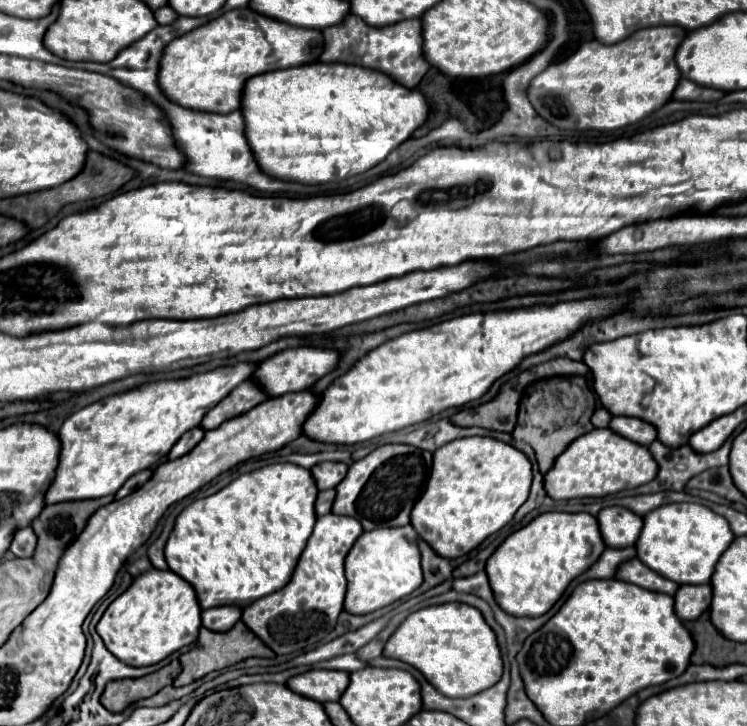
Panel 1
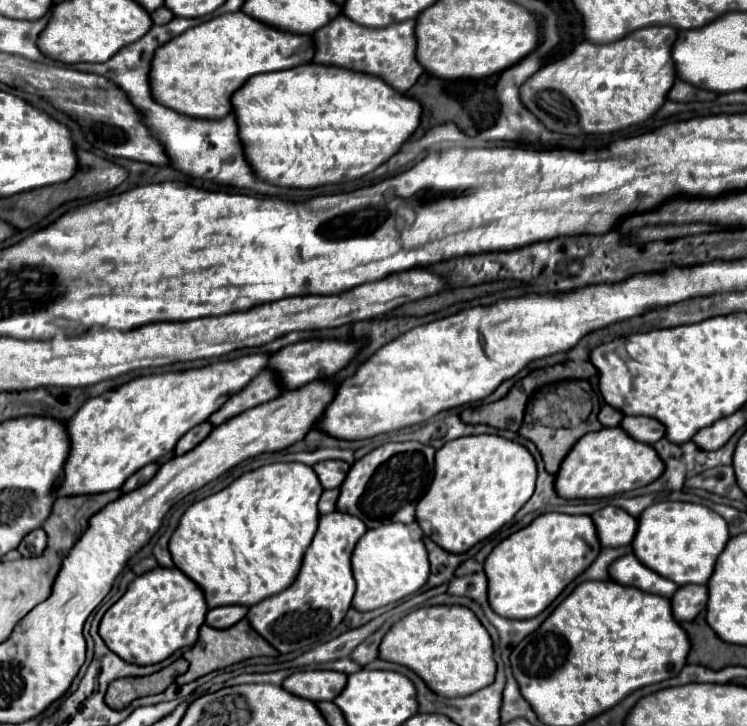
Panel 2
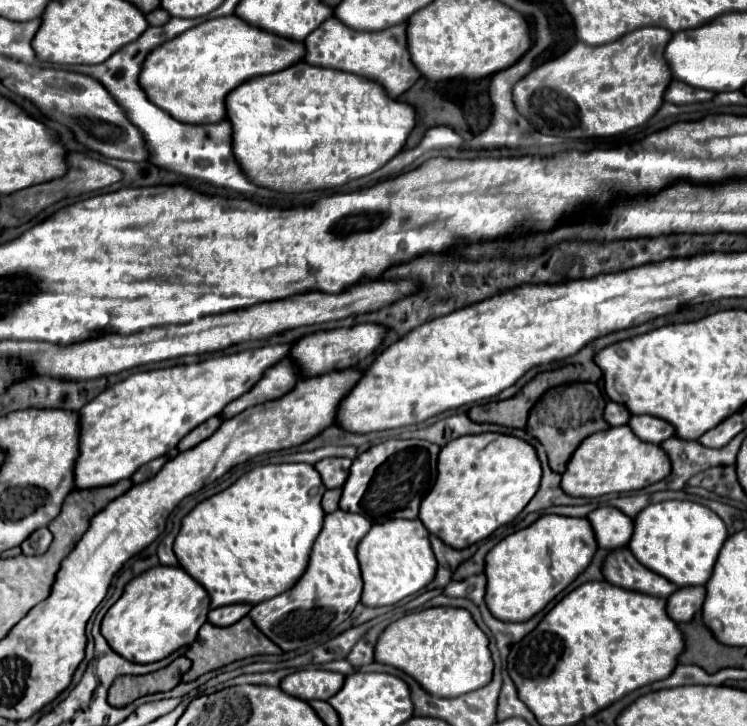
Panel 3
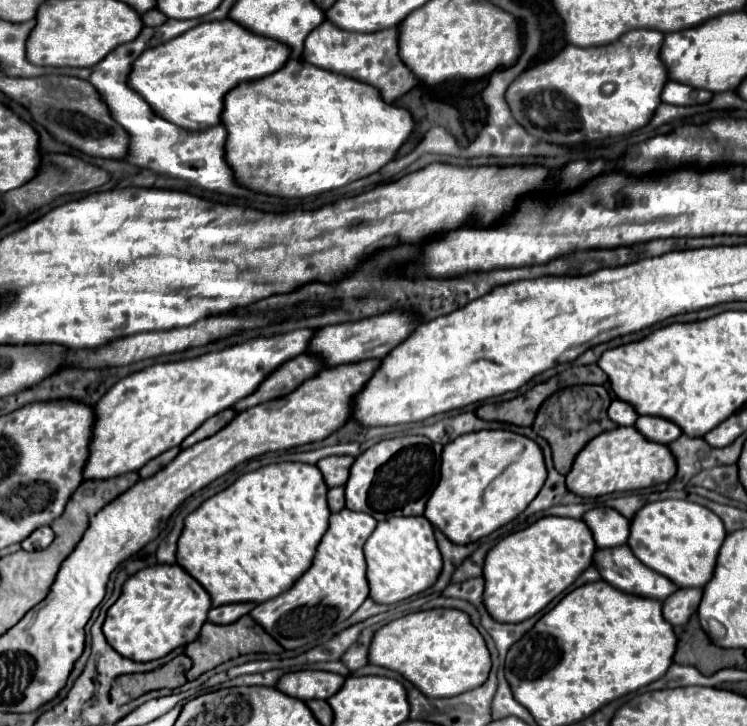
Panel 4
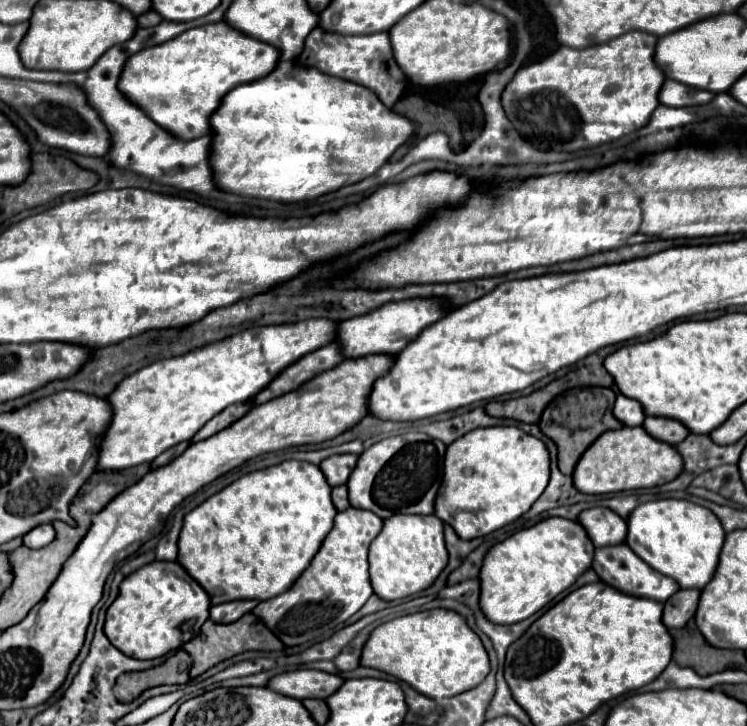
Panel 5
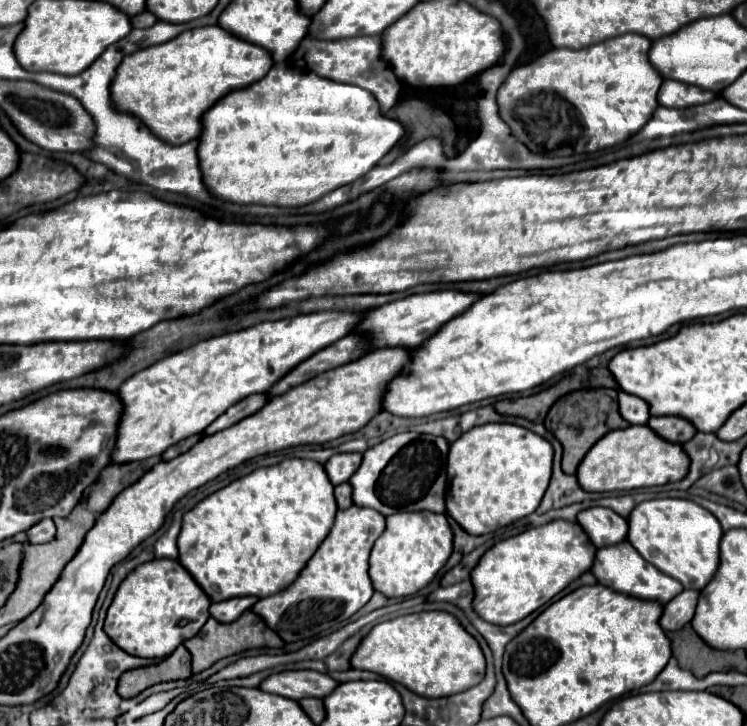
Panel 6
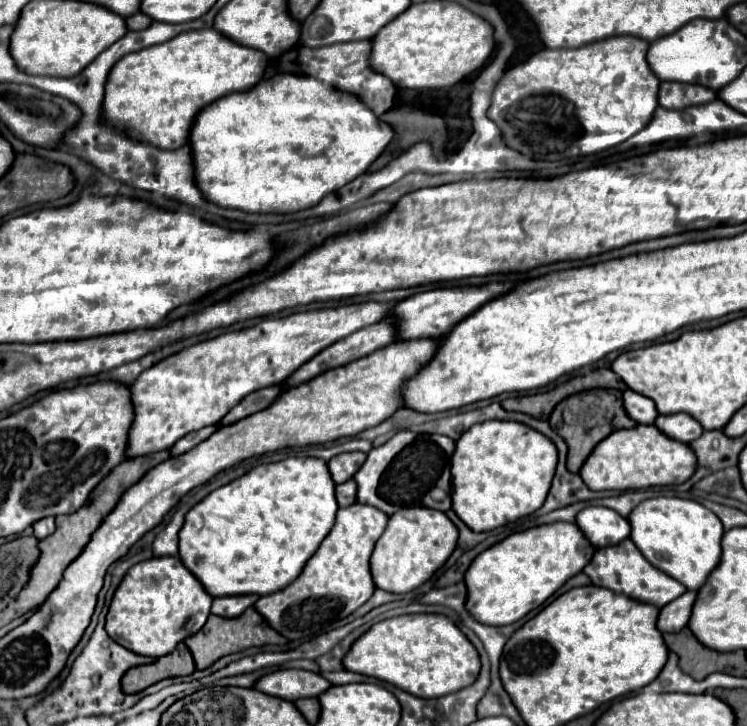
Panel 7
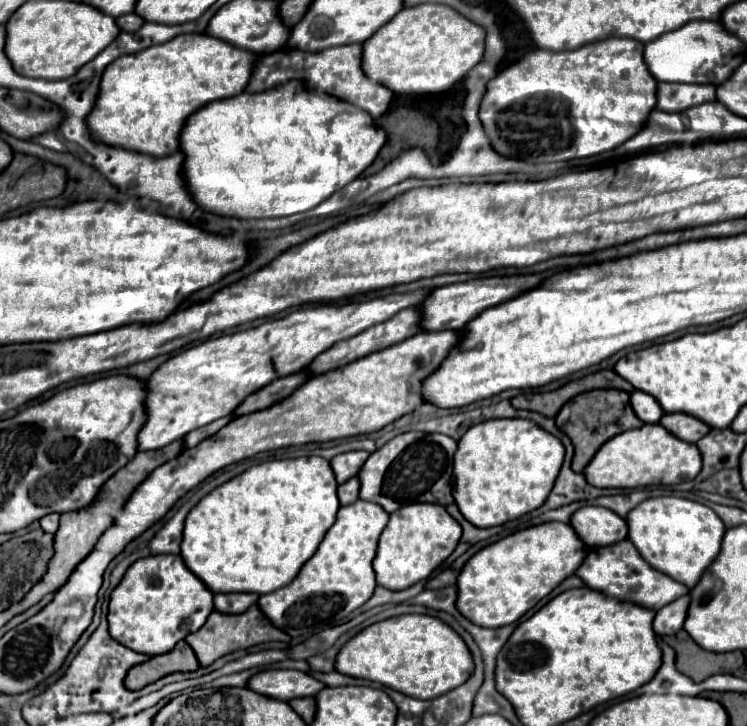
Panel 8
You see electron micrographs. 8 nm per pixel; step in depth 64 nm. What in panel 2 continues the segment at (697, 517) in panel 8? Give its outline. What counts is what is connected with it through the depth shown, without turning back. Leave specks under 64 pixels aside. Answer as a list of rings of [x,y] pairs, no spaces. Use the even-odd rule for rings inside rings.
[[[658,502],[640,514],[632,548],[644,566],[674,580],[678,586],[684,586],[706,584],[710,580],[716,558],[728,540],[728,524],[724,524],[724,518],[710,508],[690,502]]]

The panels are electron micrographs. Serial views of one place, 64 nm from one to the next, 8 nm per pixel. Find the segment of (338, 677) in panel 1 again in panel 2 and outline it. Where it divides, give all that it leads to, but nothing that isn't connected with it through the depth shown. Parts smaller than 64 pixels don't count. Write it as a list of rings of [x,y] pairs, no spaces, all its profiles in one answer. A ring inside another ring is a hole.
[[[306,670],[296,672],[284,680],[284,688],[300,698],[314,702],[334,700],[346,686],[346,674],[332,670]]]

